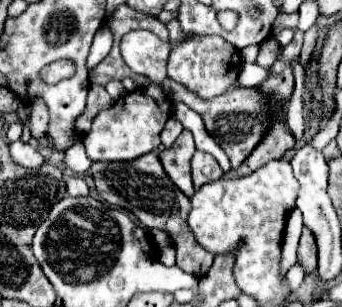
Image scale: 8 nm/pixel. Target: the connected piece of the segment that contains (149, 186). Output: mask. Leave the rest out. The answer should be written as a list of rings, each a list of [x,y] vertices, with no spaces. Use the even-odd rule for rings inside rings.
[[[148,153],[134,161],[122,161],[122,163],[92,163],[90,171],[102,201],[110,203],[112,207],[120,207],[134,213],[138,221],[148,229],[166,231],[176,243],[176,265],[182,271],[192,273],[196,277],[206,275],[214,257],[206,249],[202,249],[202,245],[194,241],[194,235],[190,233],[190,227],[186,225],[186,217],[190,213],[190,197],[186,197],[170,181],[156,153]]]

